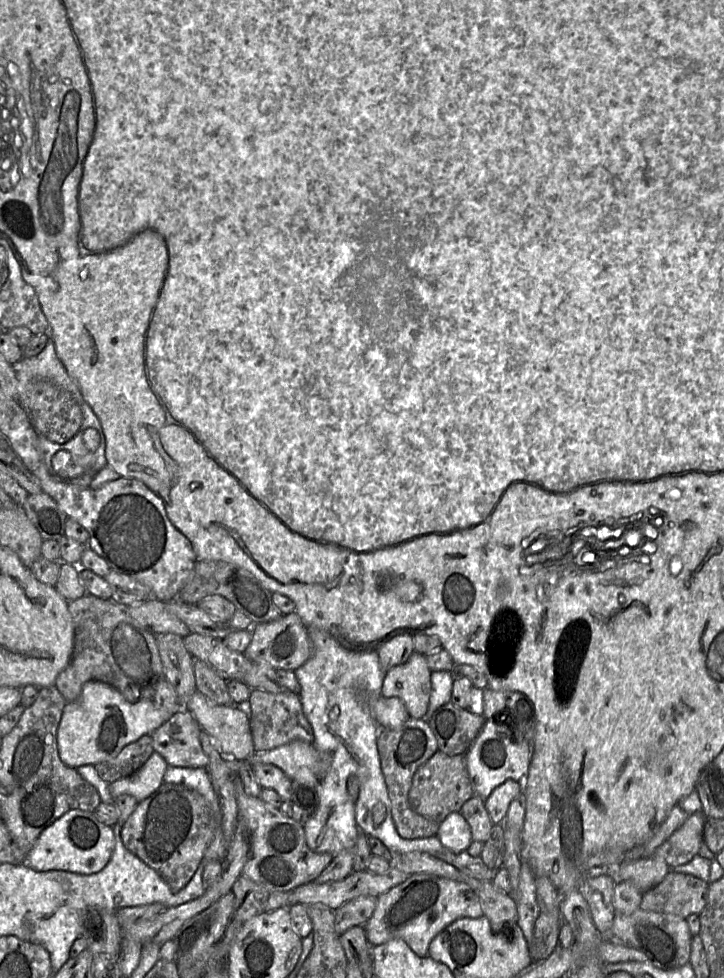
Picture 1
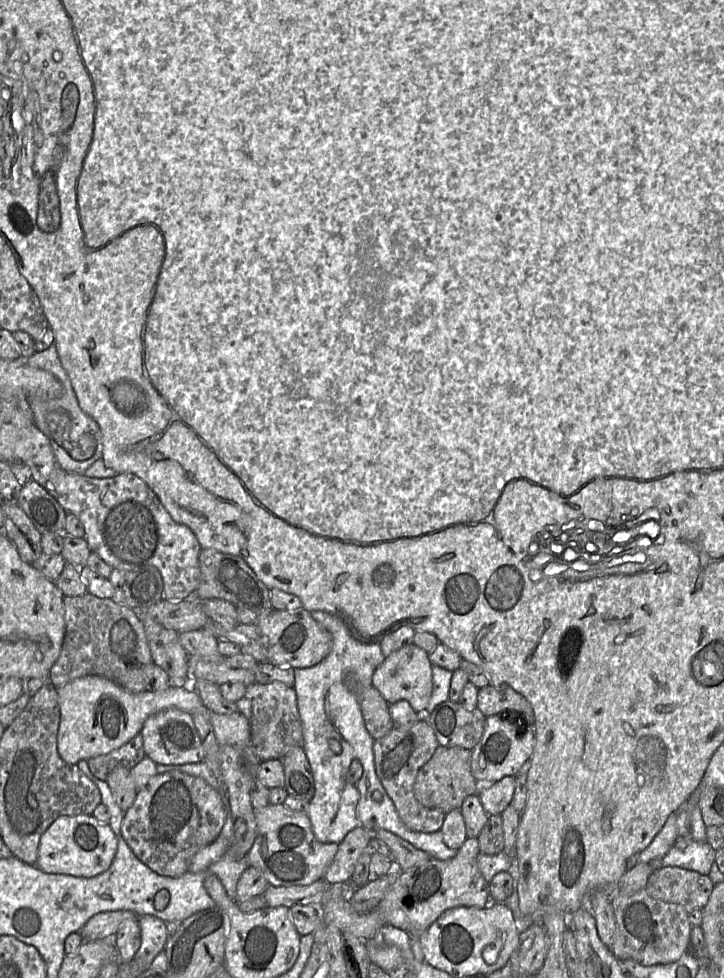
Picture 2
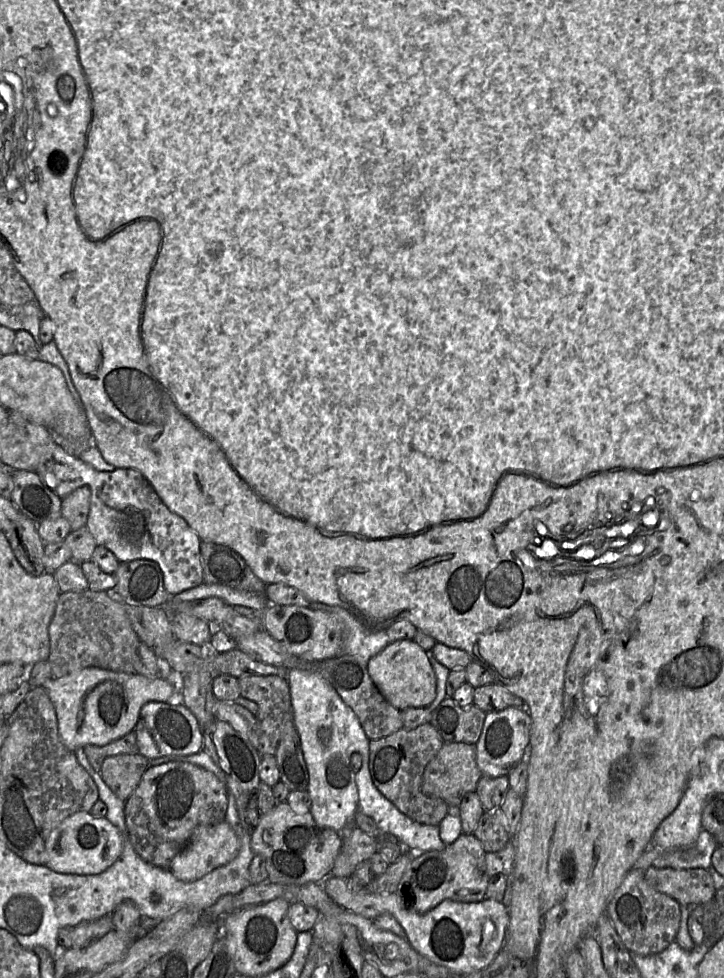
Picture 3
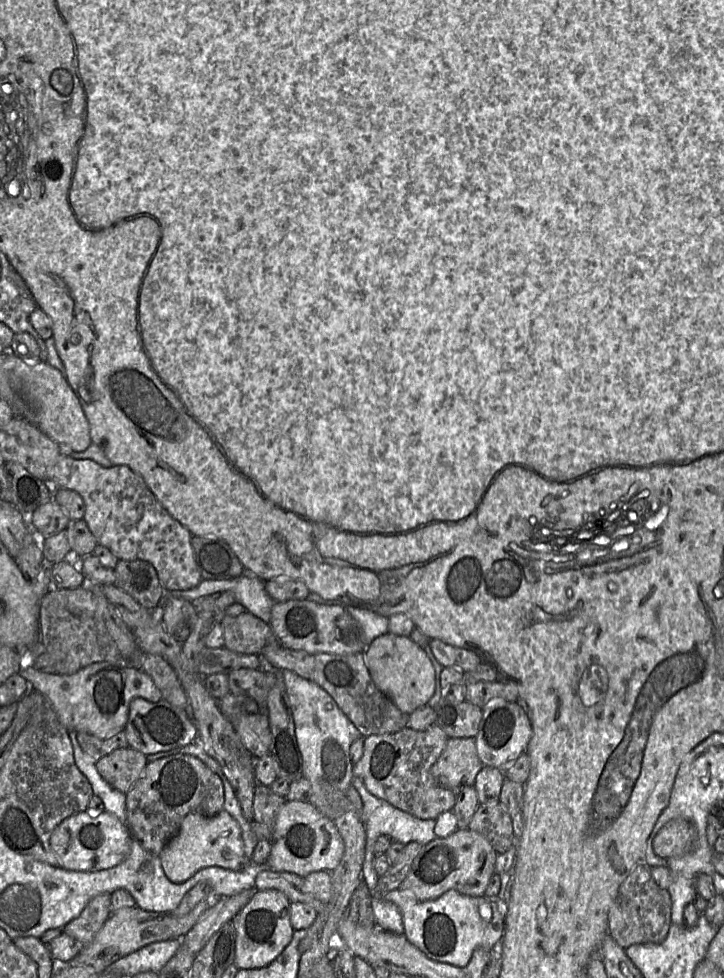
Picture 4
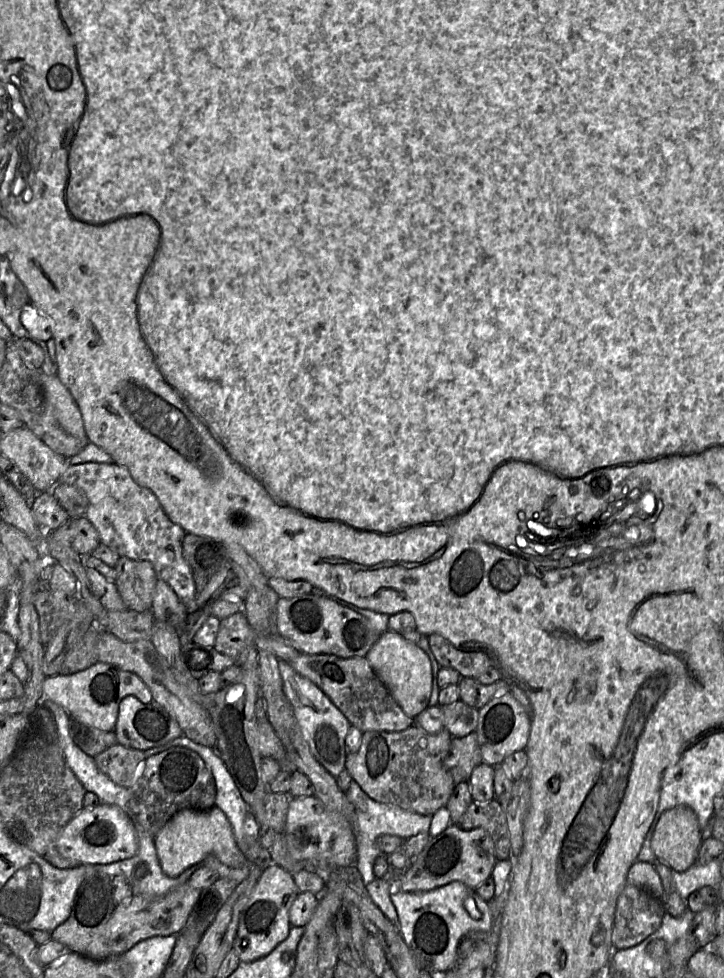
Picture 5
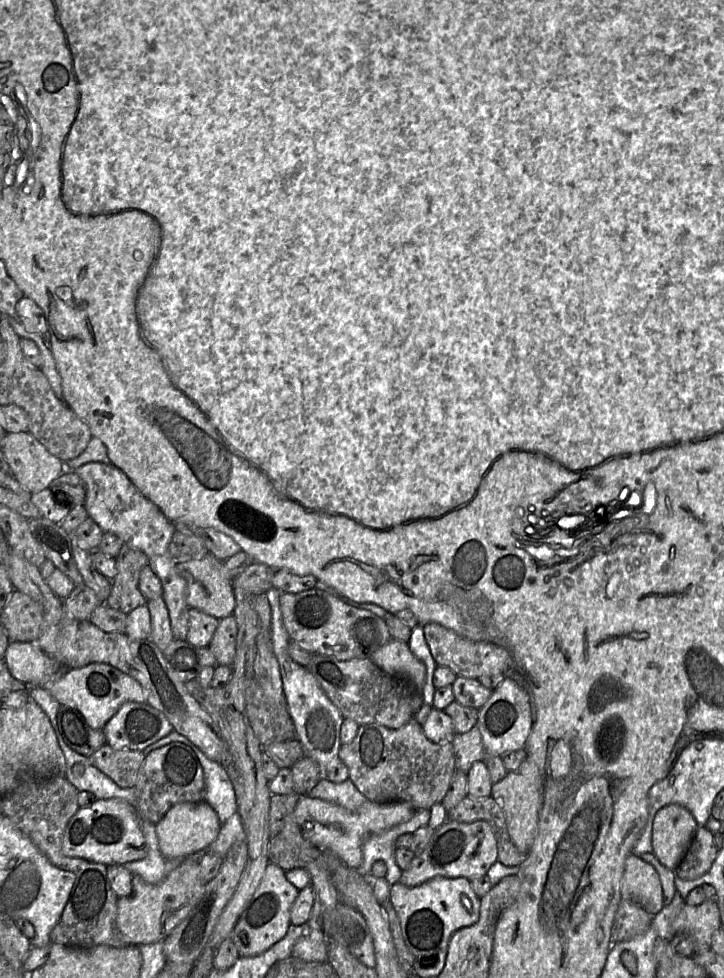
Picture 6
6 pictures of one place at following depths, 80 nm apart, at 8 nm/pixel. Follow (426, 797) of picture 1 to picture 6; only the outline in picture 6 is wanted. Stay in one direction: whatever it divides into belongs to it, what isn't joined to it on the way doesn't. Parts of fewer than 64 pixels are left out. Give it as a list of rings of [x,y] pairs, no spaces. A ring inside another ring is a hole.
[[[477,726],[465,733],[454,733],[451,743],[456,771],[467,773],[475,761],[484,761],[486,757],[482,737]]]

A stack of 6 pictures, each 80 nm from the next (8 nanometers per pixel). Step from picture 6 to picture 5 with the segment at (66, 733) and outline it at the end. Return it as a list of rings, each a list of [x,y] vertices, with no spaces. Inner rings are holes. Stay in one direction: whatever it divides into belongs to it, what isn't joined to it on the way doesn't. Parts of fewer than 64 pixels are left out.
[[[70,715],[68,729],[73,742],[85,754],[93,758],[110,746],[117,744],[114,729],[101,731],[82,723]]]

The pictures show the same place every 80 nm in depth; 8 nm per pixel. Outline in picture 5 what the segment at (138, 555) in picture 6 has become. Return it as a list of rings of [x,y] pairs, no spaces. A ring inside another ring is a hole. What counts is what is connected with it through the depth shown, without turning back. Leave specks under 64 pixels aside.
[[[120,556],[114,584],[127,609],[141,612],[151,609],[158,578],[148,561]]]

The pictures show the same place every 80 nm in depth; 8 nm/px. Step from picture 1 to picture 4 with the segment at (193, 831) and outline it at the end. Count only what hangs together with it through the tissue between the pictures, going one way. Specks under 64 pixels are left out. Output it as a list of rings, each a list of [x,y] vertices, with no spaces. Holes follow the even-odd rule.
[[[175,754],[148,762],[141,776],[126,795],[126,825],[132,838],[159,855],[178,832],[186,815],[214,816],[224,810],[224,786],[221,778],[200,759]]]

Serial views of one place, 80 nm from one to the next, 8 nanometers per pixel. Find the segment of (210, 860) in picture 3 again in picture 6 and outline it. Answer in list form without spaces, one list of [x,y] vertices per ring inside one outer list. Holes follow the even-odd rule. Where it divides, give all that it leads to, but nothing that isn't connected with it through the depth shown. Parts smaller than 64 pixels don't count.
[[[206,802],[179,803],[172,806],[155,826],[161,854],[169,861],[179,861],[210,846],[217,838],[221,822]]]

